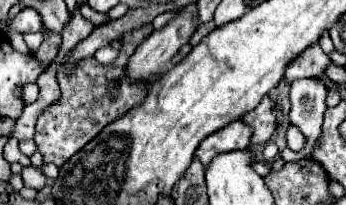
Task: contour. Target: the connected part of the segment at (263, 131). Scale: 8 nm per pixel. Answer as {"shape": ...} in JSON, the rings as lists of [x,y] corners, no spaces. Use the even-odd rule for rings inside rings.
{"shape":[[[266,96],[258,104],[258,108],[254,108],[246,116],[242,116],[242,122],[252,128],[252,140],[250,140],[252,146],[266,144],[270,140],[270,136],[274,134],[274,130],[276,130],[276,118],[272,114],[272,106],[274,106],[274,102],[270,100],[270,96]]]}

